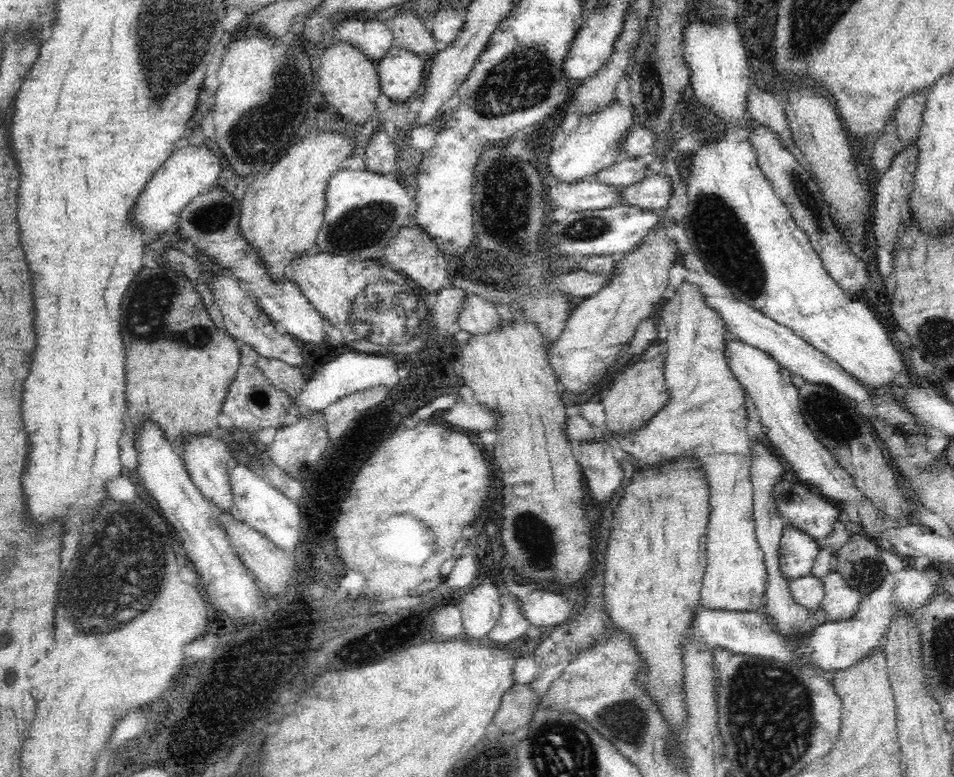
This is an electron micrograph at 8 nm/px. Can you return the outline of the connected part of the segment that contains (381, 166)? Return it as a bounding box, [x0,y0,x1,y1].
[364,128,396,175]

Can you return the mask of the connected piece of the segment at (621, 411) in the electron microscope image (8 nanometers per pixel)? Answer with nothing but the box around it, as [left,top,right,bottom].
[602,343,672,431]

